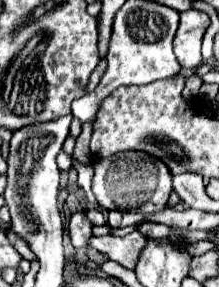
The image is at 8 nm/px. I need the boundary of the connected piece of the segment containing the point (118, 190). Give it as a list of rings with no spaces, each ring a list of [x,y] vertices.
[[[122,151],[106,159],[94,161],[92,191],[104,209],[132,211],[132,213],[160,213],[168,209],[168,195],[172,191],[172,173],[156,157],[144,151]]]

